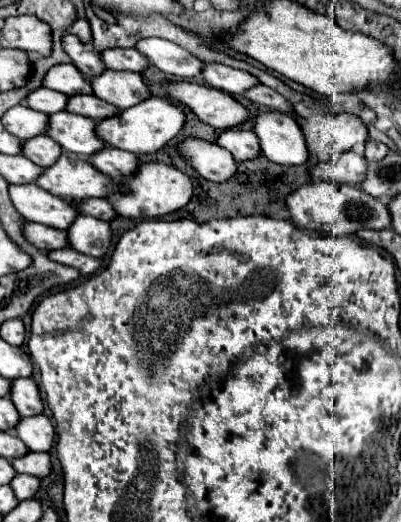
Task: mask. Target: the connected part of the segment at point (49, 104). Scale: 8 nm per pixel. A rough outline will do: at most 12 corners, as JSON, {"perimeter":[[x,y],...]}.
{"perimeter":[[49,88],[27,96],[27,106],[45,114],[65,110],[69,96]]}

